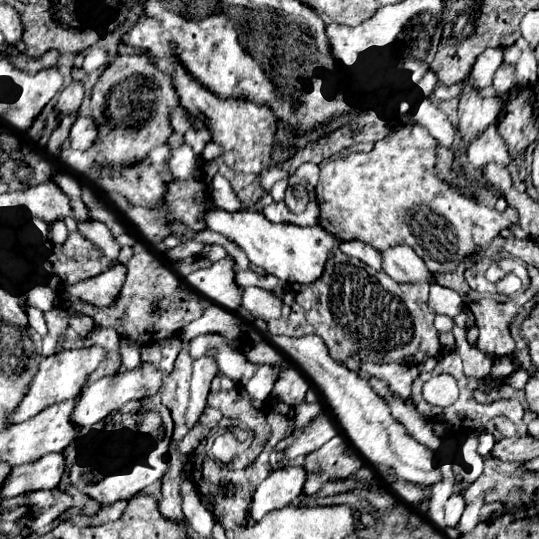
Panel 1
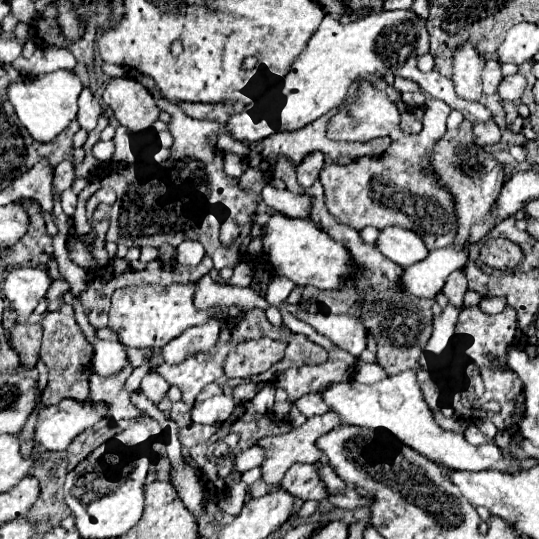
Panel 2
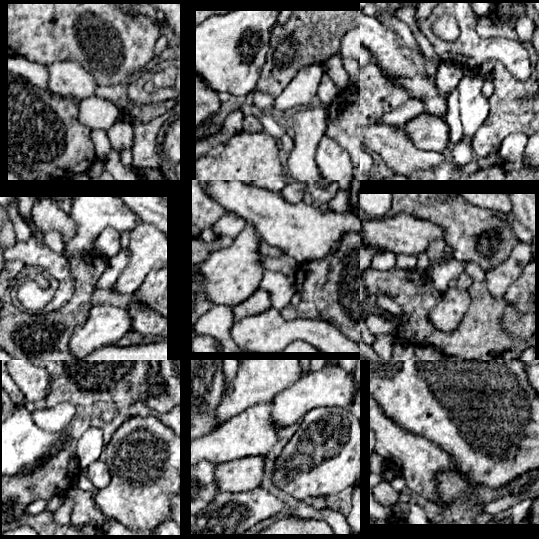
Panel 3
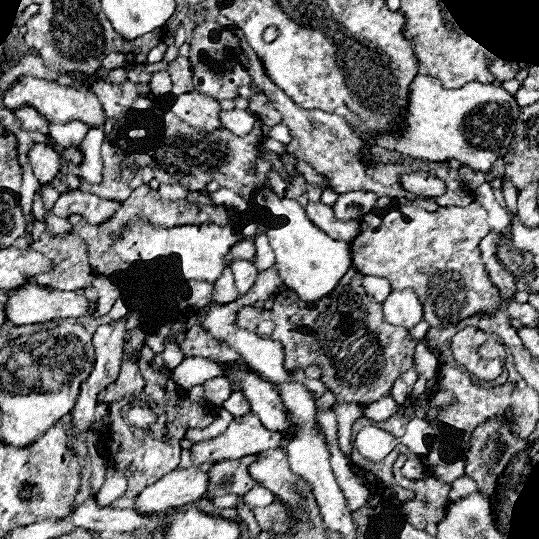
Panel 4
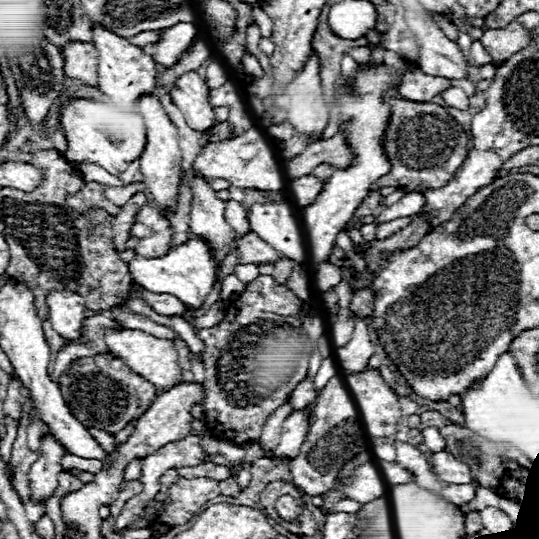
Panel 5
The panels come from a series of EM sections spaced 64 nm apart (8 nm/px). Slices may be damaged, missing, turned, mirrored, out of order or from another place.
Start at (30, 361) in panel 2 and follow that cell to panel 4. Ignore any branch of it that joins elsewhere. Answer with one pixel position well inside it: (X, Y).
(60, 228)

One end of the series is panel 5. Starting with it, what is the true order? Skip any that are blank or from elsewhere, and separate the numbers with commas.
5, 3, 1, 4, 2

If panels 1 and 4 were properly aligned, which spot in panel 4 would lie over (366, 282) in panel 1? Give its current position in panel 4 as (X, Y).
(361, 315)

